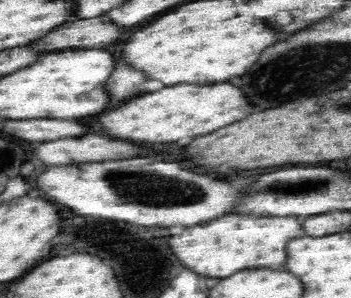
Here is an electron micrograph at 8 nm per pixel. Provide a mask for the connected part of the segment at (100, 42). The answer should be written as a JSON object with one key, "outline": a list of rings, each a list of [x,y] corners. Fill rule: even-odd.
{"outline":[[[97,16],[89,20],[67,22],[65,26],[55,28],[47,36],[29,44],[29,48],[37,48],[43,52],[51,50],[67,50],[67,48],[107,48],[121,38],[123,28],[117,28],[109,18]]]}

